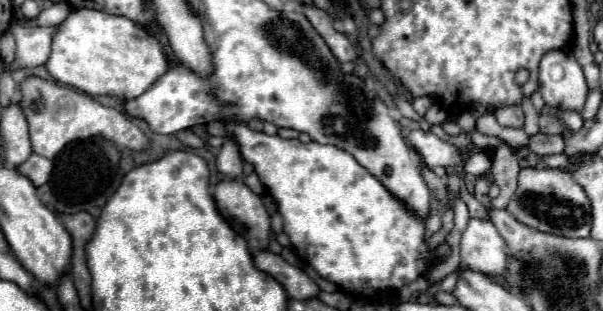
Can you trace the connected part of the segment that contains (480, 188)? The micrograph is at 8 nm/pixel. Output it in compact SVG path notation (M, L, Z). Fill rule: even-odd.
M477 179L477 183L475 183L475 199L481 203L481 205L485 205L485 207L491 207L491 199L489 199L489 187L491 187L491 183L489 181L483 181L483 179Z

